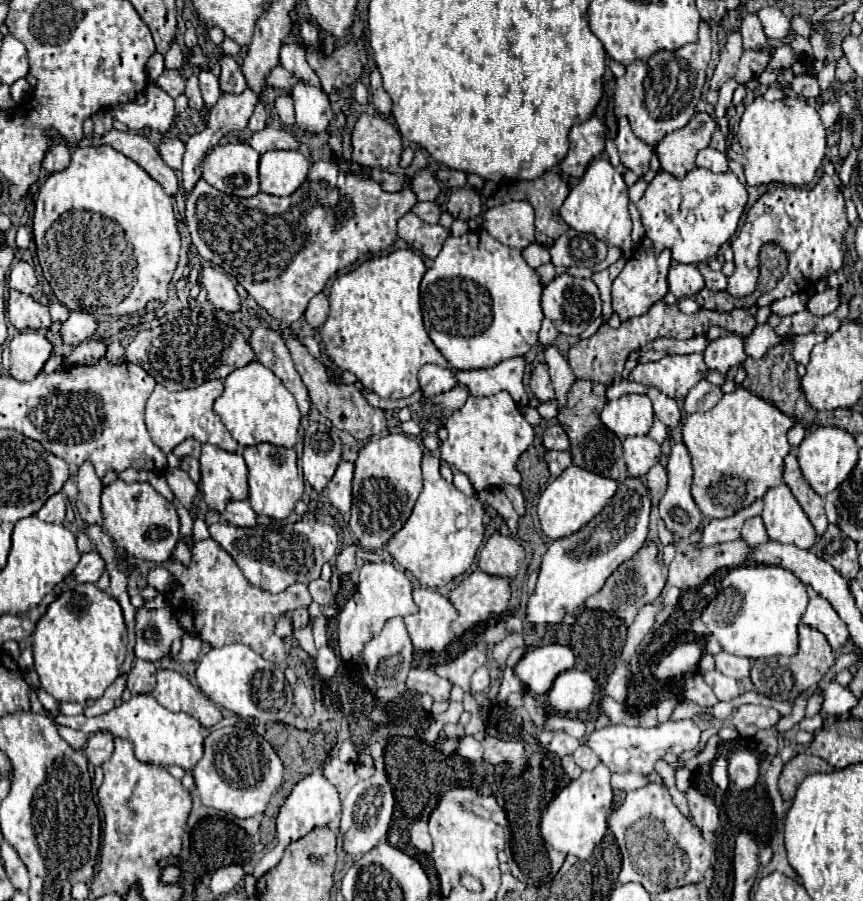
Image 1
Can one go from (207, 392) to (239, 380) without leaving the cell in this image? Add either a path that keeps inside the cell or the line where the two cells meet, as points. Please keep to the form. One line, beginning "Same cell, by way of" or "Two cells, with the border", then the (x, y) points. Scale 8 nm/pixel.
Two cells, with the border (223, 380), (224, 393), (216, 399), (214, 411), (220, 416), (230, 435), (239, 443), (240, 451)

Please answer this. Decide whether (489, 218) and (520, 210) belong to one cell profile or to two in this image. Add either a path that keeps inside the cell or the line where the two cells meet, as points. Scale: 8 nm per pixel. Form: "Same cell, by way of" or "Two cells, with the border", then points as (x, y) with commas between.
Same cell, by way of (504, 216)

